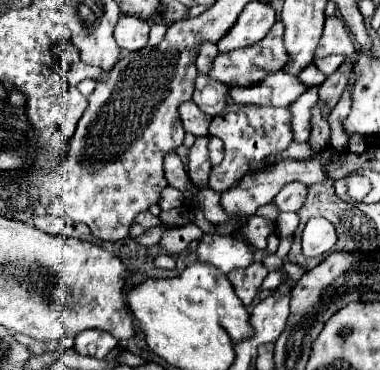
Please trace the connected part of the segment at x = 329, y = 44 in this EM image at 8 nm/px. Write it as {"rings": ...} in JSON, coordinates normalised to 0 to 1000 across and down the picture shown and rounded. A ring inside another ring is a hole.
{"rings":[[[855,46],[855,73],[850,73],[850,95],[839,111],[839,127],[829,138],[829,159],[834,154],[855,154],[871,143],[892,143],[903,154],[929,159],[929,170],[939,170],[945,143],[934,138],[934,116],[924,105],[924,89],[913,84],[913,68],[903,62],[897,46]]]}

